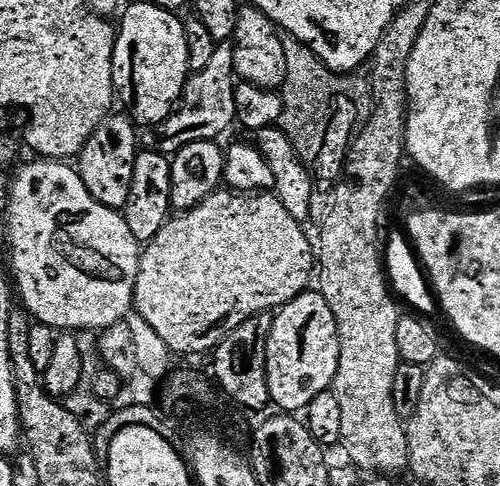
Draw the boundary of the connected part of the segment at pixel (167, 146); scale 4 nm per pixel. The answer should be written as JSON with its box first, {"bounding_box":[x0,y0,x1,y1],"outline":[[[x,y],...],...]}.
{"bounding_box":[143,42,235,157],"outline":[[[221,42],[216,45],[211,62],[203,70],[192,73],[189,81],[185,83],[185,93],[173,113],[166,120],[156,125],[155,130],[143,136],[146,149],[162,152],[164,156],[172,157],[174,154],[200,140],[216,141],[229,127],[234,127],[235,120],[232,115],[217,116],[217,80],[225,80],[234,75],[233,70],[233,44]]]}

